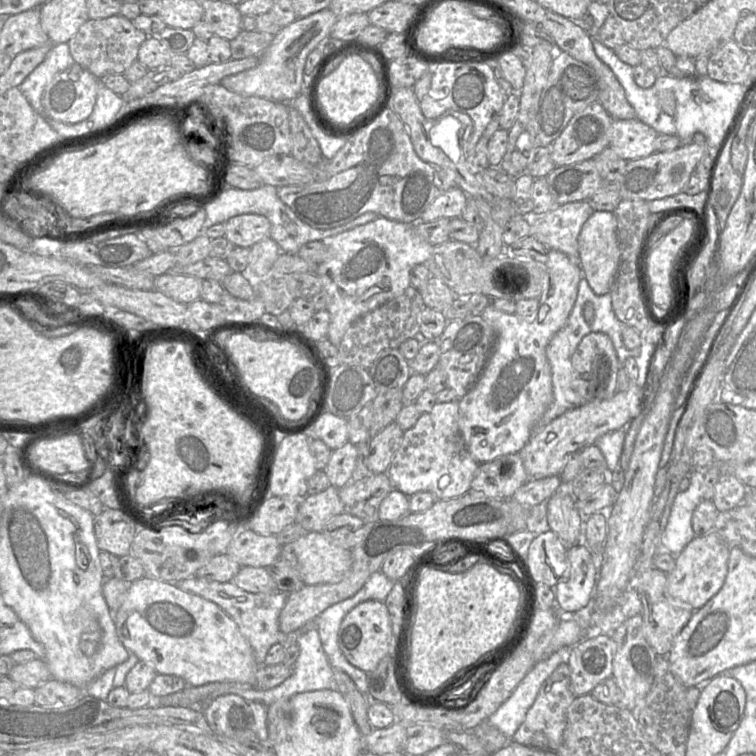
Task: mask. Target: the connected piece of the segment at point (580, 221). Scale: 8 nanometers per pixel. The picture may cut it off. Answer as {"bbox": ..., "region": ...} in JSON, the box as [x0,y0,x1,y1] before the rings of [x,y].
{"bbox":[522,201,595,266],"region":[[[588,201],[569,202],[544,214],[522,215],[530,225],[530,236],[547,246],[566,254],[580,266],[578,236],[595,210]]]}

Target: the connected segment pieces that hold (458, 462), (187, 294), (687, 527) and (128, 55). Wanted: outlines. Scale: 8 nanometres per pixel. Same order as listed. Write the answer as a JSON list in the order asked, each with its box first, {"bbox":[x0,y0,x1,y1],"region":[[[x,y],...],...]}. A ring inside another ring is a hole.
[{"bbox":[386,400,479,500],"region":[[[458,400],[437,402],[429,412],[421,414],[412,428],[404,432],[401,445],[386,472],[394,489],[408,497],[417,492],[430,492],[437,500],[455,498],[471,490],[479,463],[466,448],[459,428],[458,413]]]},{"bbox":[154,274,202,304],"region":[[[162,274],[155,276],[154,289],[182,304],[190,304],[200,298],[202,279],[186,274]]]},{"bbox":[662,469,704,555],"region":[[[693,469],[689,475],[690,485],[686,491],[680,491],[675,499],[668,518],[666,528],[662,534],[662,546],[672,555],[680,554],[683,549],[696,537],[692,529],[692,516],[703,500],[704,470]]]},{"bbox":[68,14,147,78],"region":[[[117,14],[107,18],[89,18],[69,40],[68,45],[74,62],[97,78],[102,78],[110,74],[123,74],[137,60],[139,48],[147,38],[131,20]]]}]

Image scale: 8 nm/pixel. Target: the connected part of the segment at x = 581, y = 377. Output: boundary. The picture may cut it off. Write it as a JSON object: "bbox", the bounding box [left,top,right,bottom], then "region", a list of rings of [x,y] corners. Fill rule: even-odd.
{"bbox":[571,332,620,405],"region":[[[602,332],[584,336],[571,357],[571,388],[579,398],[579,405],[611,398],[617,392],[617,373],[620,362],[610,337]]]}

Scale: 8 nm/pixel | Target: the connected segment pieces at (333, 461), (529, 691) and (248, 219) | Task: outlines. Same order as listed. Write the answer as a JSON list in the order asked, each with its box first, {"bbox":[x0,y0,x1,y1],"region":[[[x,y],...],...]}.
[{"bbox":[323,441,357,489],"region":[[[349,441],[342,447],[332,450],[329,462],[323,469],[331,486],[339,489],[350,481],[356,465],[357,456],[357,446]]]},{"bbox":[486,648,570,739],"region":[[[561,648],[539,661],[521,680],[511,696],[486,721],[509,739],[523,723],[540,687],[563,662],[567,663],[570,648]]]},{"bbox":[225,214,271,248],"region":[[[241,214],[225,222],[225,237],[236,247],[251,248],[270,237],[271,224],[263,215]]]}]

